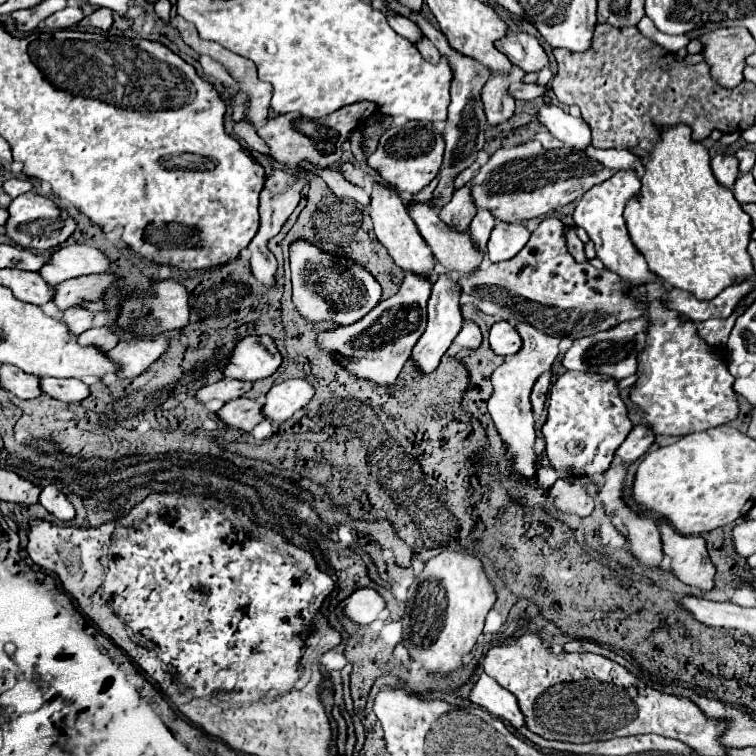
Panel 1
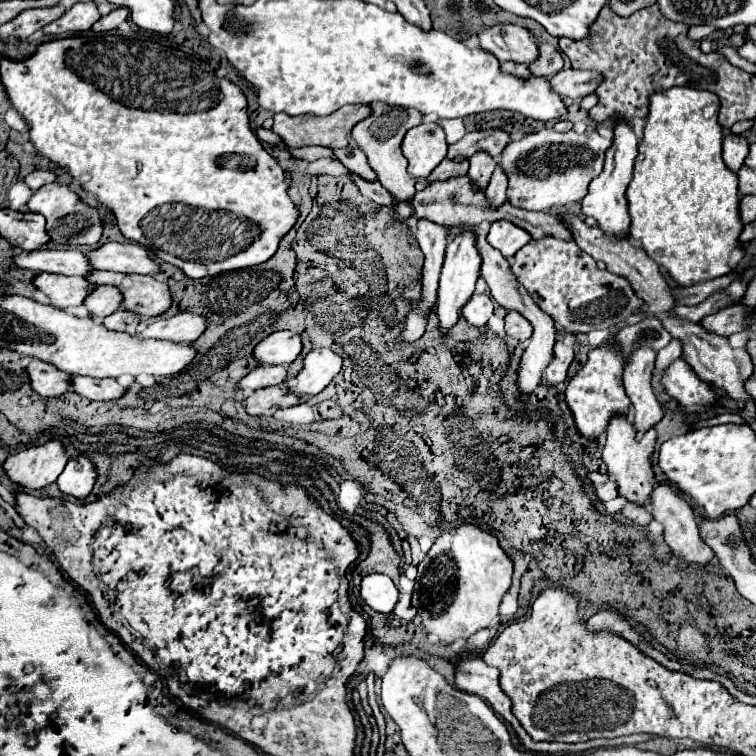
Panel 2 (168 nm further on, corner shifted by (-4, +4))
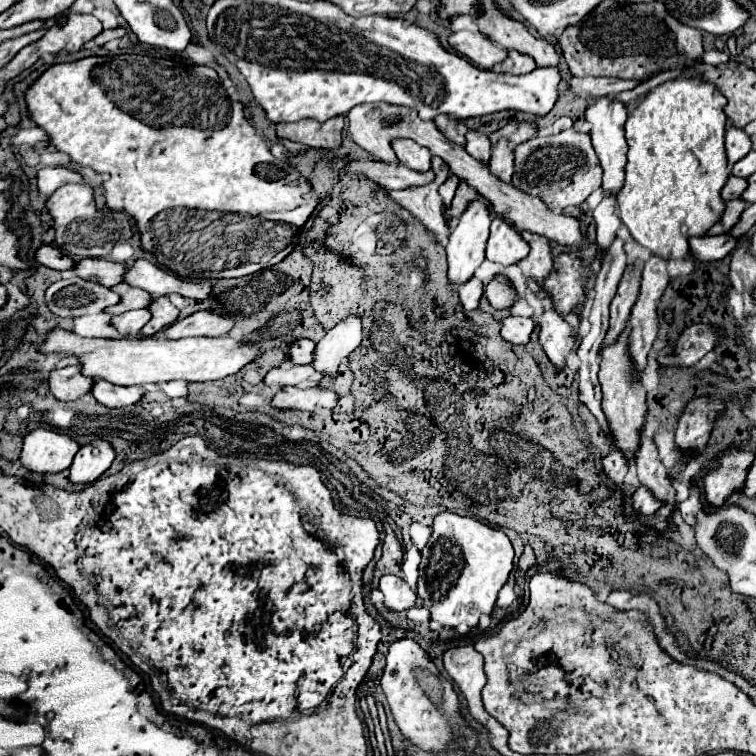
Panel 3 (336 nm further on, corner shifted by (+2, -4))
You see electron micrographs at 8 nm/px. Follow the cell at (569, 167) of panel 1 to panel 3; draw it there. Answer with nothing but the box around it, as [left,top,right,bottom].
[511,129,601,209]

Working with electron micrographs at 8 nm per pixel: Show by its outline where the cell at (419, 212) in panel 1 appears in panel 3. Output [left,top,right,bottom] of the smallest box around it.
[485,277,517,309]

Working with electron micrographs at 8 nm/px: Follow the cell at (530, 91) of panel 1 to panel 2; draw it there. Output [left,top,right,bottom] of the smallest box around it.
[551,69,603,99]

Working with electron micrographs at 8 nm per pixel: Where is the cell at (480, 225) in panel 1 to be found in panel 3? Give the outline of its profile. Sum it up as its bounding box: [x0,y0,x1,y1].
[489,139,513,181]

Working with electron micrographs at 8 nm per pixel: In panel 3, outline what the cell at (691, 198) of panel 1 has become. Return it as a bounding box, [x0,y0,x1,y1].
[617,77,751,259]

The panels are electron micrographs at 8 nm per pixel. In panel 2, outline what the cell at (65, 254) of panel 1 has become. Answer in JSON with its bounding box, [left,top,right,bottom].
[89,243,161,275]

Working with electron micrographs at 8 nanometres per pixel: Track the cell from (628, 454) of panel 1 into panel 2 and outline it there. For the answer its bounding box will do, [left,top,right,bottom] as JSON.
[623,349,663,437]

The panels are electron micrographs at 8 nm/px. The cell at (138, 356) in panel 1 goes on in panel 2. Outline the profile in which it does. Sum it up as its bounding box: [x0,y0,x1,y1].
[145,313,207,341]

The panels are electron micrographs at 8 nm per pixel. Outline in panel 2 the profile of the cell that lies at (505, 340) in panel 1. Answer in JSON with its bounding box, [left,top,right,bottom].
[505,311,533,343]

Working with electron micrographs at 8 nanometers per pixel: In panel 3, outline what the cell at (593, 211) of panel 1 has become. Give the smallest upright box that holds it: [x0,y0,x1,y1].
[585,97,627,195]

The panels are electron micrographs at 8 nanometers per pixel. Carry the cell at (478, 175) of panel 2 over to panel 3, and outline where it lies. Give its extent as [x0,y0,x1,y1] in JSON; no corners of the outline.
[465,131,491,163]

